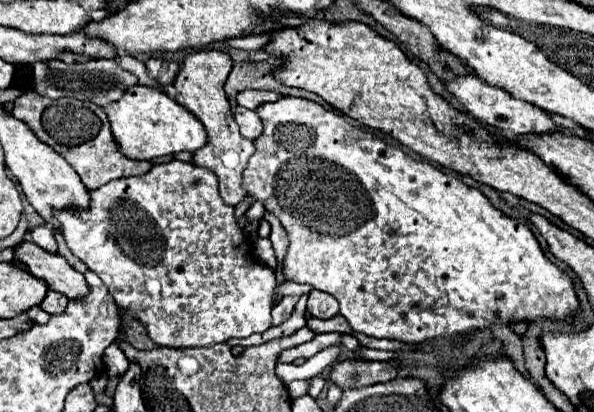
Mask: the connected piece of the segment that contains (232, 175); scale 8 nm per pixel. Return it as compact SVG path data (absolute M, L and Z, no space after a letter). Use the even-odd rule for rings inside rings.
M198 50L198 52L192 52L186 56L186 60L178 72L178 78L174 80L174 88L178 92L178 96L176 96L178 104L188 108L190 112L206 112L206 114L194 114L206 128L208 144L194 152L192 164L212 170L218 176L218 188L220 188L222 200L228 206L238 206L246 198L244 188L240 186L240 178L252 156L254 146L252 146L252 140L246 140L240 134L234 114L232 114L230 100L224 92L224 82L228 78L230 70L232 70L232 60L230 60L228 52Z

